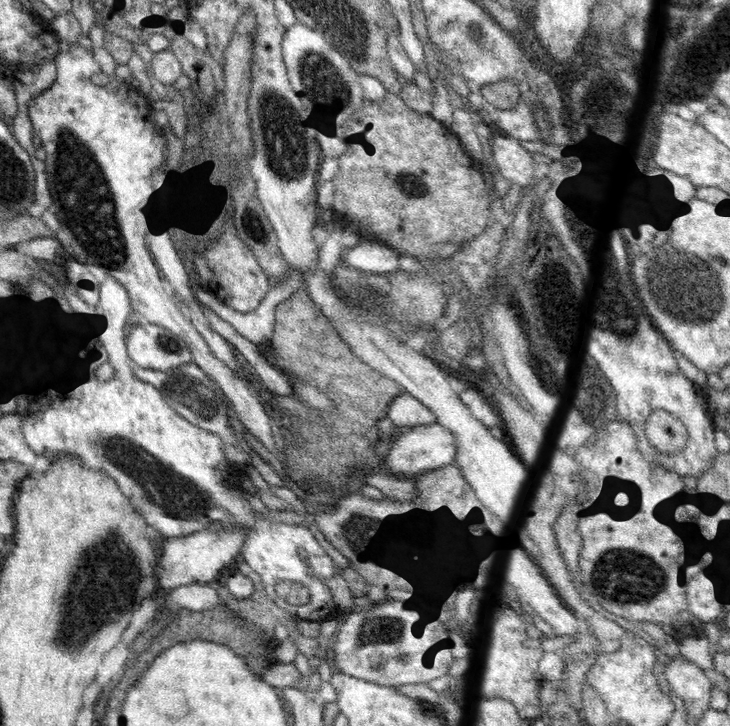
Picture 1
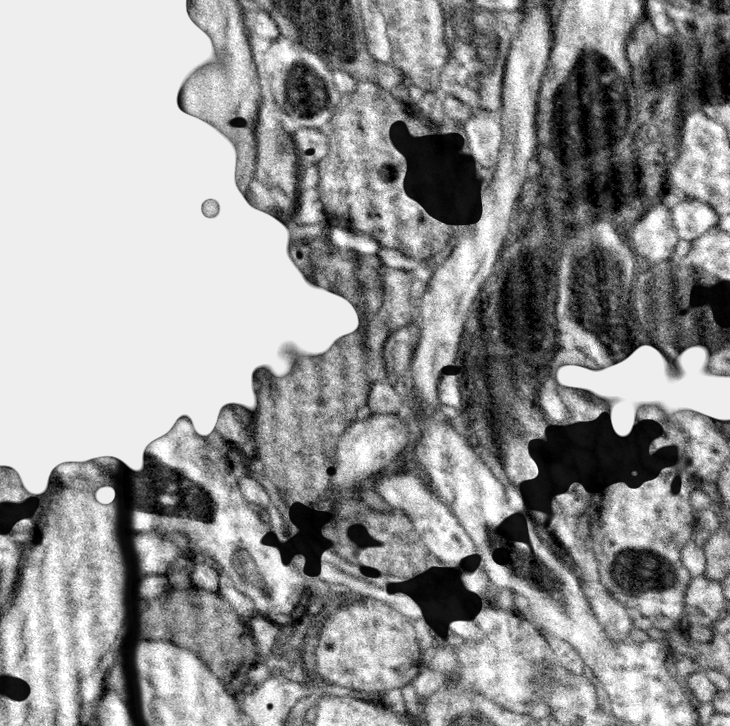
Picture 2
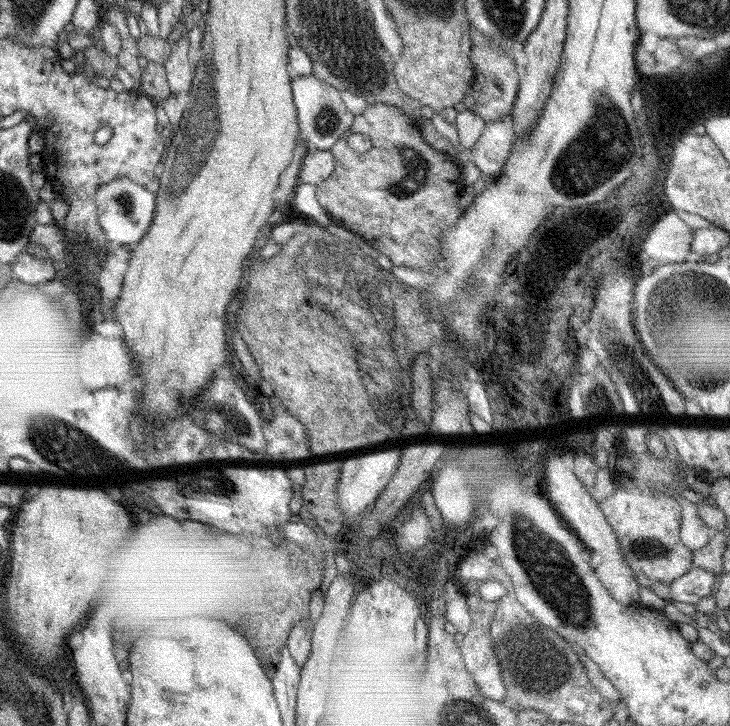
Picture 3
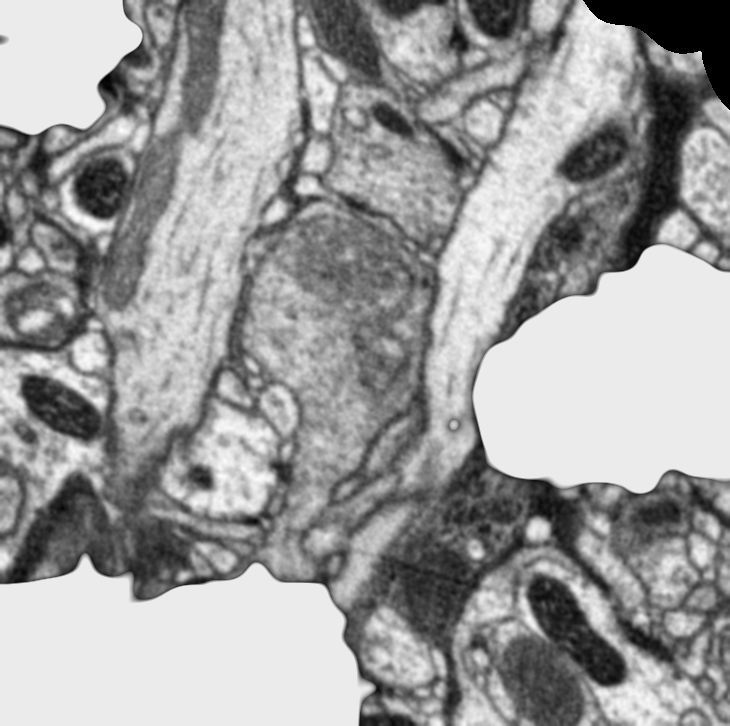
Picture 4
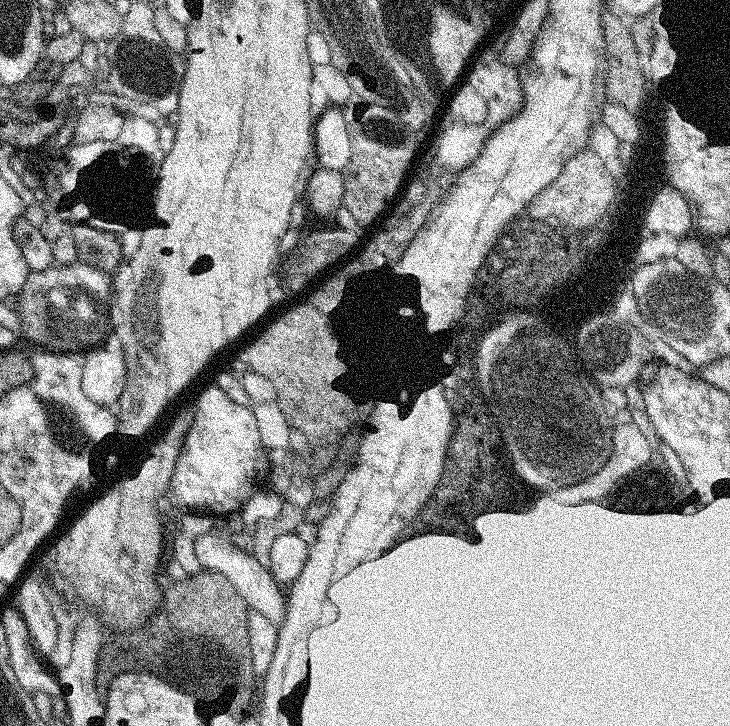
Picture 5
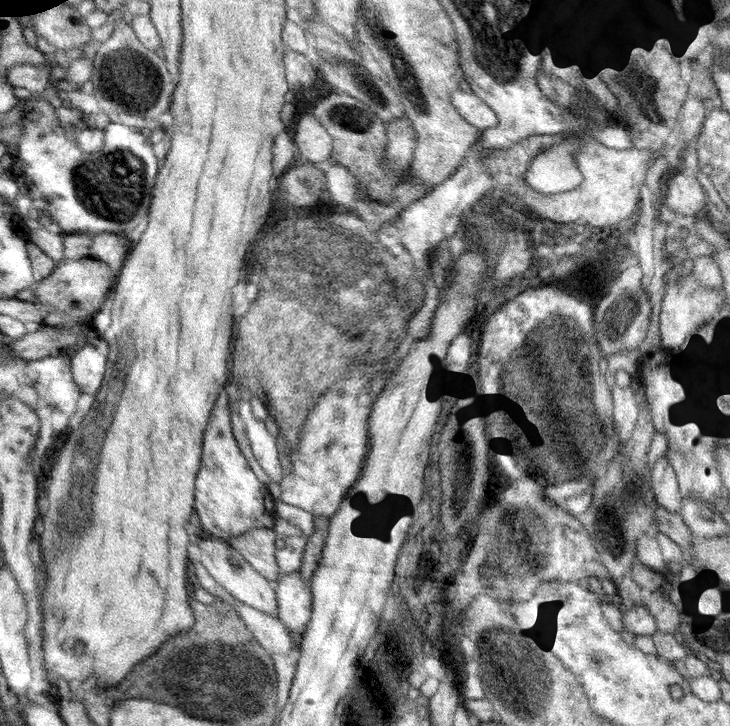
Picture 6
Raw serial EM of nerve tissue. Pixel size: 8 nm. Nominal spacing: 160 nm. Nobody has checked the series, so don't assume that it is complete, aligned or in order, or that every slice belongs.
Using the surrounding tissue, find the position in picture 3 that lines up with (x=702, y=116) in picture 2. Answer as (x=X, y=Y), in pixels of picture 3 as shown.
(x=702, y=137)

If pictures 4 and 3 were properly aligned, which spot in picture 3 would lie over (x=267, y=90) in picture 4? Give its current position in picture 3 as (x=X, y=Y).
(x=268, y=119)

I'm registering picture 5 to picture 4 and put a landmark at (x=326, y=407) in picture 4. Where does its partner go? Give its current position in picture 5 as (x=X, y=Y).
(x=304, y=394)

